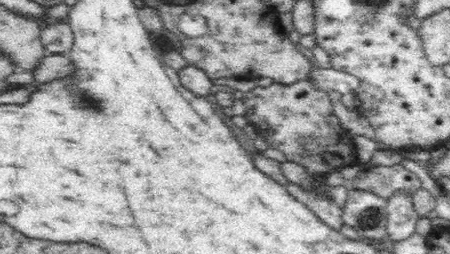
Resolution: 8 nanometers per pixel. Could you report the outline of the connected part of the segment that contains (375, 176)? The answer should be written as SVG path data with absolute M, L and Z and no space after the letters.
M404 165L376 166L360 171L352 180L355 190L370 191L388 201L396 192L411 196L422 189L420 178Z

